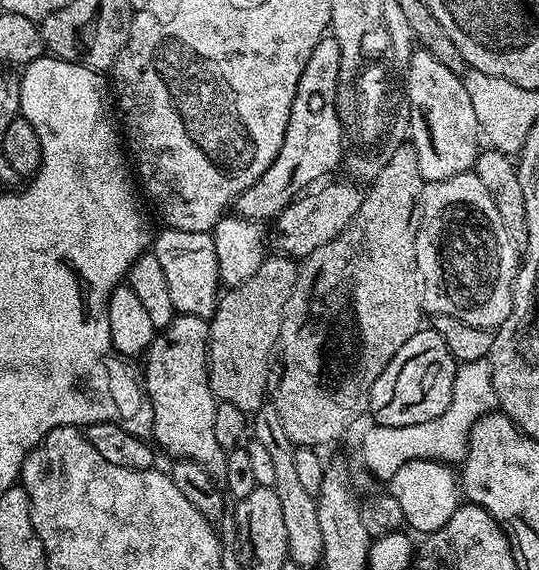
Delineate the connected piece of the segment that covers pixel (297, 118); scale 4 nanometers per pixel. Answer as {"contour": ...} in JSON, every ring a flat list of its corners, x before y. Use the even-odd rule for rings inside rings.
{"contour":[[332,36,323,37,315,46,315,52,311,52,311,60,307,60,307,68,303,68,303,76,295,88,295,100,287,120,283,144,270,157,273,159,269,167,236,195,236,213,240,217,249,222,272,223,302,192,320,183,324,174,342,165,343,133,336,106,339,72,339,44]]}

